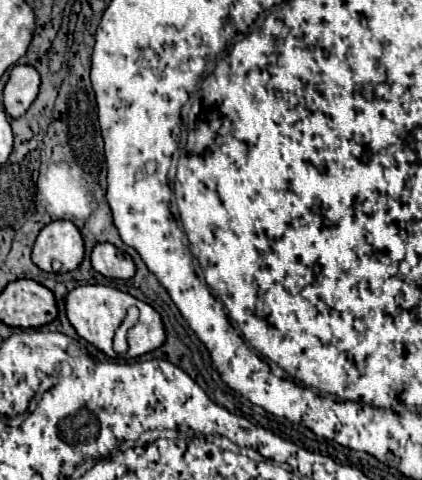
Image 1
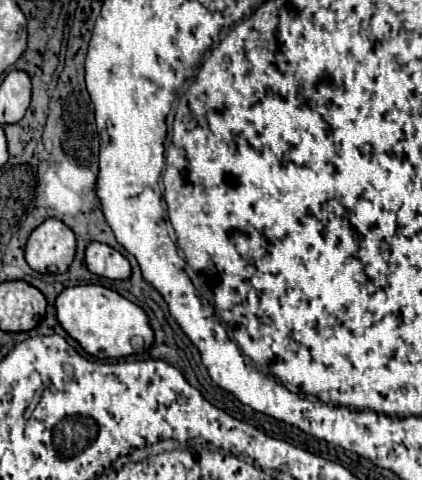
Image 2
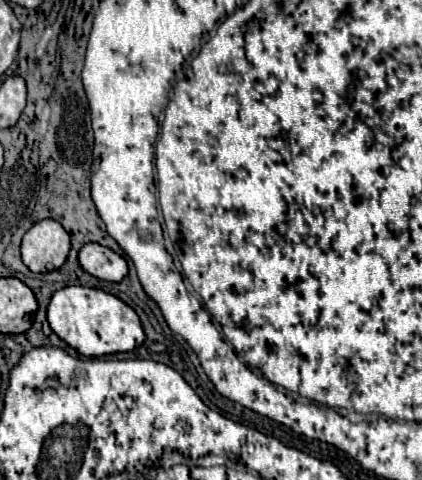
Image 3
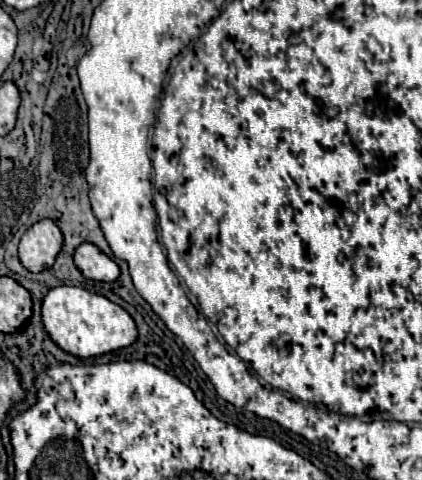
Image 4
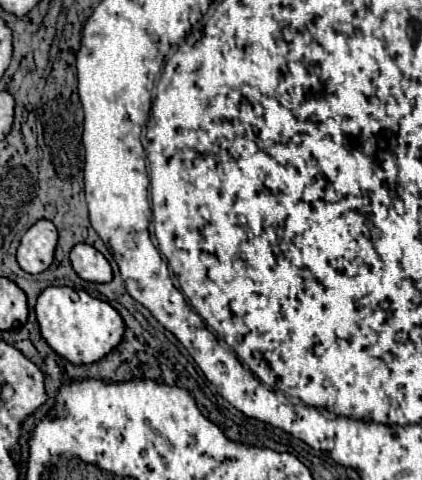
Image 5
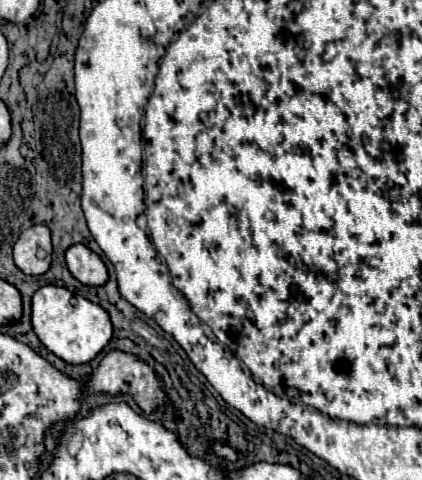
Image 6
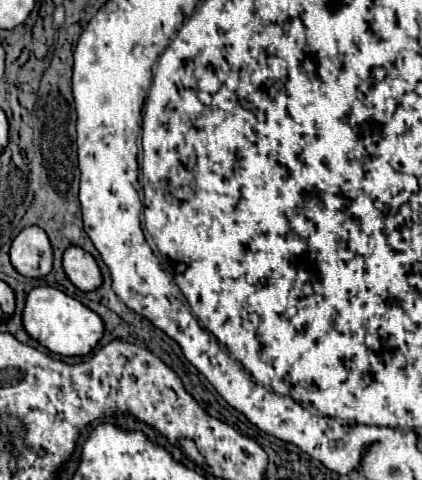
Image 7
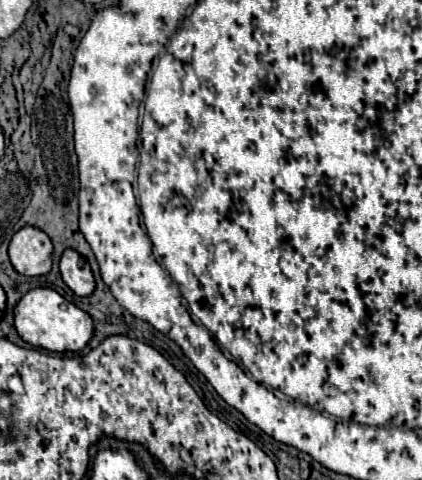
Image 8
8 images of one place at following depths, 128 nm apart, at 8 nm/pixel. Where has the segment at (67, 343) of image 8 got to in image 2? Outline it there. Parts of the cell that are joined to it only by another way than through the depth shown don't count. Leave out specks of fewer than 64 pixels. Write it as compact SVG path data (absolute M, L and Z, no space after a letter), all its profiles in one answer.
M84 284L66 288L56 298L56 316L62 328L92 356L96 358L124 358L148 350L154 342L154 330L148 322L146 312L120 296L118 292L98 286Z

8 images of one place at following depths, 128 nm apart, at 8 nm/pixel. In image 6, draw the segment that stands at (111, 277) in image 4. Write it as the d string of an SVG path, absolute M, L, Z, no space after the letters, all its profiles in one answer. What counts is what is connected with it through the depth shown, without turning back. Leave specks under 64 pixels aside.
M74 244L66 252L66 264L76 280L86 286L100 286L108 282L106 264L84 244Z

